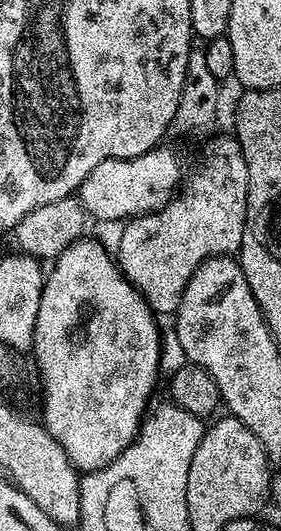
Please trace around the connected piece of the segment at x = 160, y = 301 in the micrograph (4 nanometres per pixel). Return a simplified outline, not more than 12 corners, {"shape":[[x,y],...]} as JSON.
{"shape":[[235,136],[158,211],[127,222],[119,269],[175,314],[206,258],[239,254],[249,187]]}

